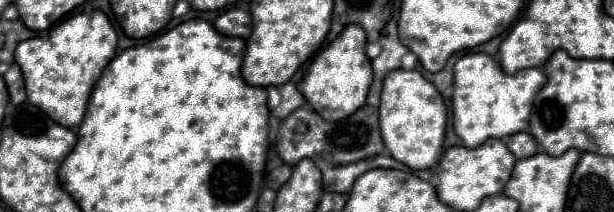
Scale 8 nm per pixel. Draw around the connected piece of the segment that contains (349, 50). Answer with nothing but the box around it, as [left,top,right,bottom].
[298,25,374,121]

